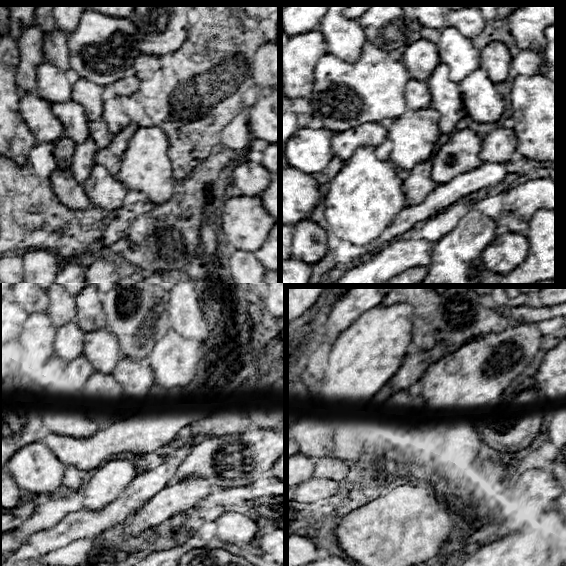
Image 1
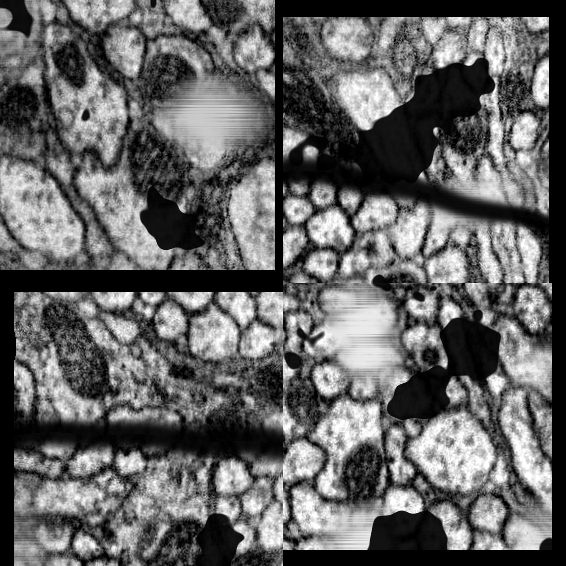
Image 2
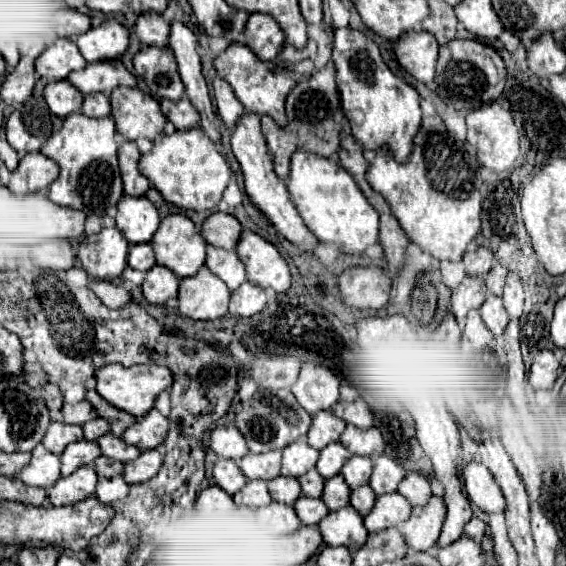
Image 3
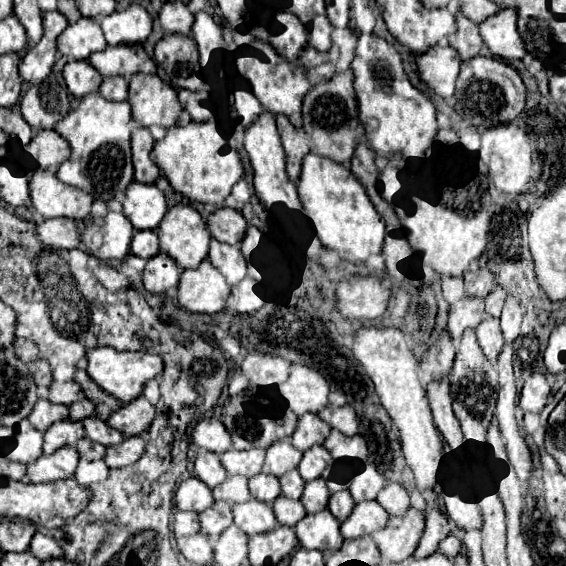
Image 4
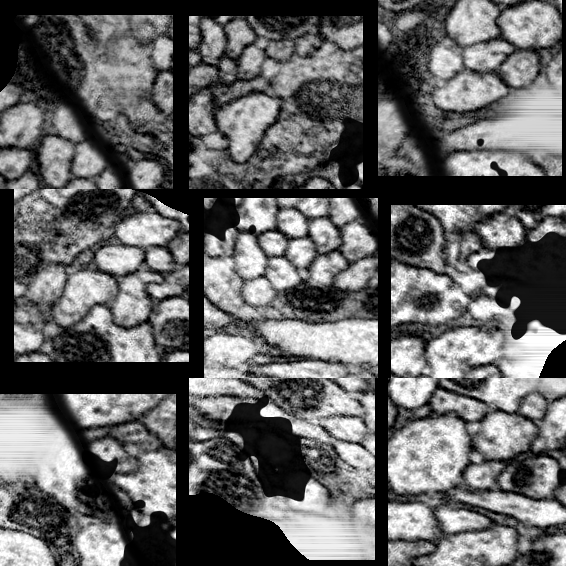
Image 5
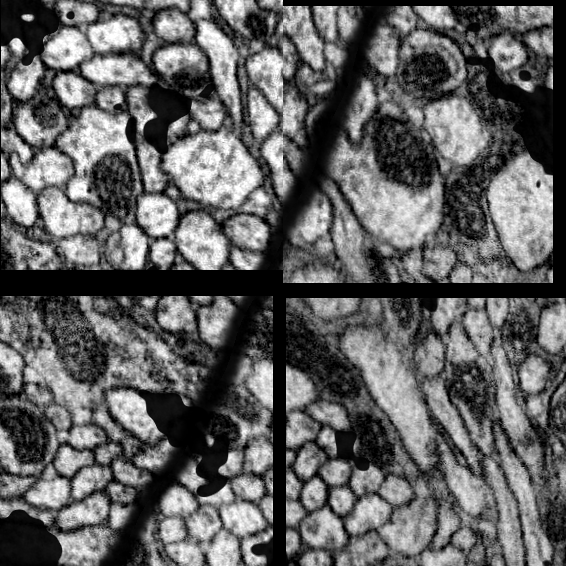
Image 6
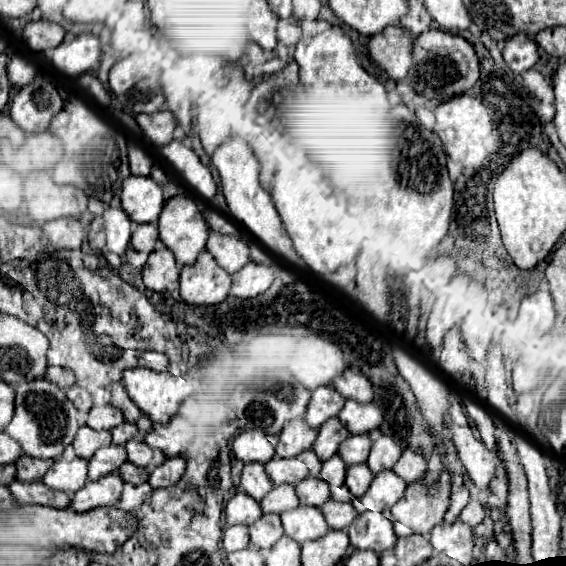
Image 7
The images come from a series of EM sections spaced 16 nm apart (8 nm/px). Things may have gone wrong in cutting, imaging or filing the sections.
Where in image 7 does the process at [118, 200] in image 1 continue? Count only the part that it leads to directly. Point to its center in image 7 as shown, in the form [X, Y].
[173, 439]

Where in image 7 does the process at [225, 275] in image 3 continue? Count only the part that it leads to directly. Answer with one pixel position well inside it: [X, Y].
[232, 254]

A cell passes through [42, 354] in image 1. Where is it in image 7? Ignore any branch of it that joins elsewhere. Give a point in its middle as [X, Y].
[305, 524]

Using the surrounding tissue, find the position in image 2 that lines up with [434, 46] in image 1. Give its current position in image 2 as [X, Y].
[318, 364]

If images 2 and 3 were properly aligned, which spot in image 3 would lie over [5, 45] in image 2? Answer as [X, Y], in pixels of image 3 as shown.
[297, 49]

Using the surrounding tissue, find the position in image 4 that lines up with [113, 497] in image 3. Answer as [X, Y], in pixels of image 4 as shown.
[93, 480]

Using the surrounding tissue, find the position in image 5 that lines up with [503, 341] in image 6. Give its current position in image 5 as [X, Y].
[320, 441]

